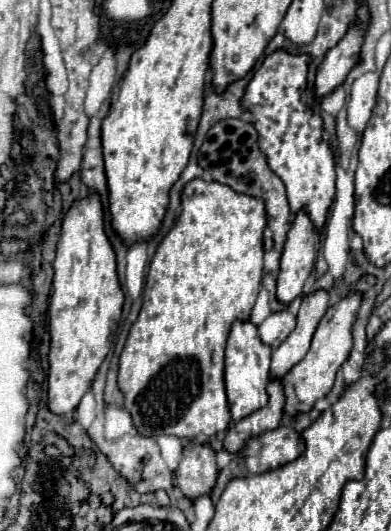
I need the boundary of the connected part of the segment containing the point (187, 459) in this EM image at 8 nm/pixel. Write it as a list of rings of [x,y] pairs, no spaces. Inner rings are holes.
[[[189,441],[175,471],[177,487],[183,491],[183,495],[197,499],[213,489],[217,471],[215,451],[209,445],[197,445],[195,441]]]

